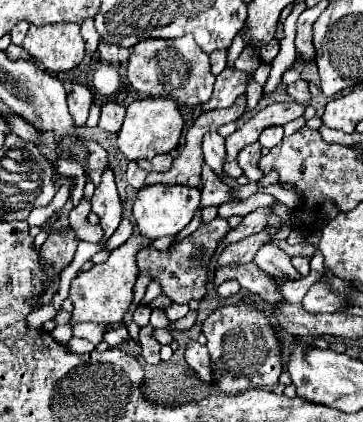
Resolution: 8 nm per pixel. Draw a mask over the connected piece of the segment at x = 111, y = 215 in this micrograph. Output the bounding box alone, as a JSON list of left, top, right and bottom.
[90,167,122,245]

